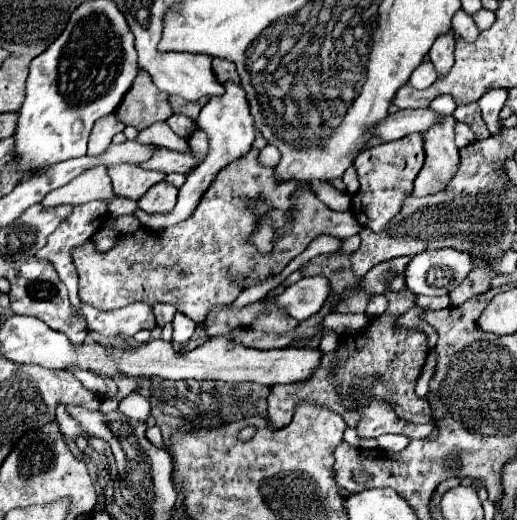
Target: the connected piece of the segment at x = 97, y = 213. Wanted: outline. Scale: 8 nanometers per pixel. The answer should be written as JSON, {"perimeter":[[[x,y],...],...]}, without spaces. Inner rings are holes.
{"perimeter":[[[89,202],[87,206],[75,206],[73,214],[47,238],[47,244],[45,244],[41,250],[37,250],[37,254],[35,254],[37,258],[49,260],[49,262],[55,266],[59,278],[61,278],[63,284],[69,288],[71,306],[75,308],[77,314],[81,314],[81,310],[79,310],[81,300],[79,300],[79,296],[77,296],[77,270],[75,270],[75,264],[71,262],[71,248],[87,242],[87,240],[99,230],[99,226],[101,226],[107,218],[109,218],[109,210],[107,210],[107,204],[105,204],[105,202]]]}

